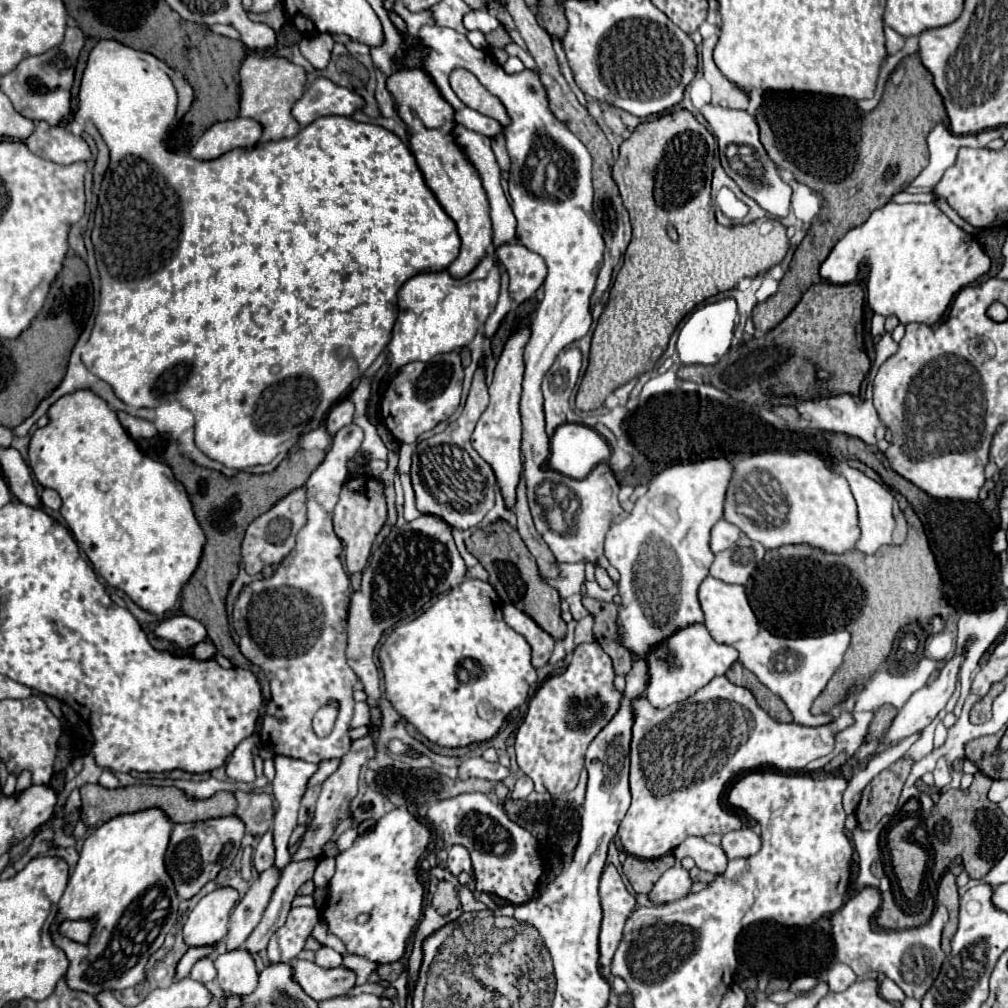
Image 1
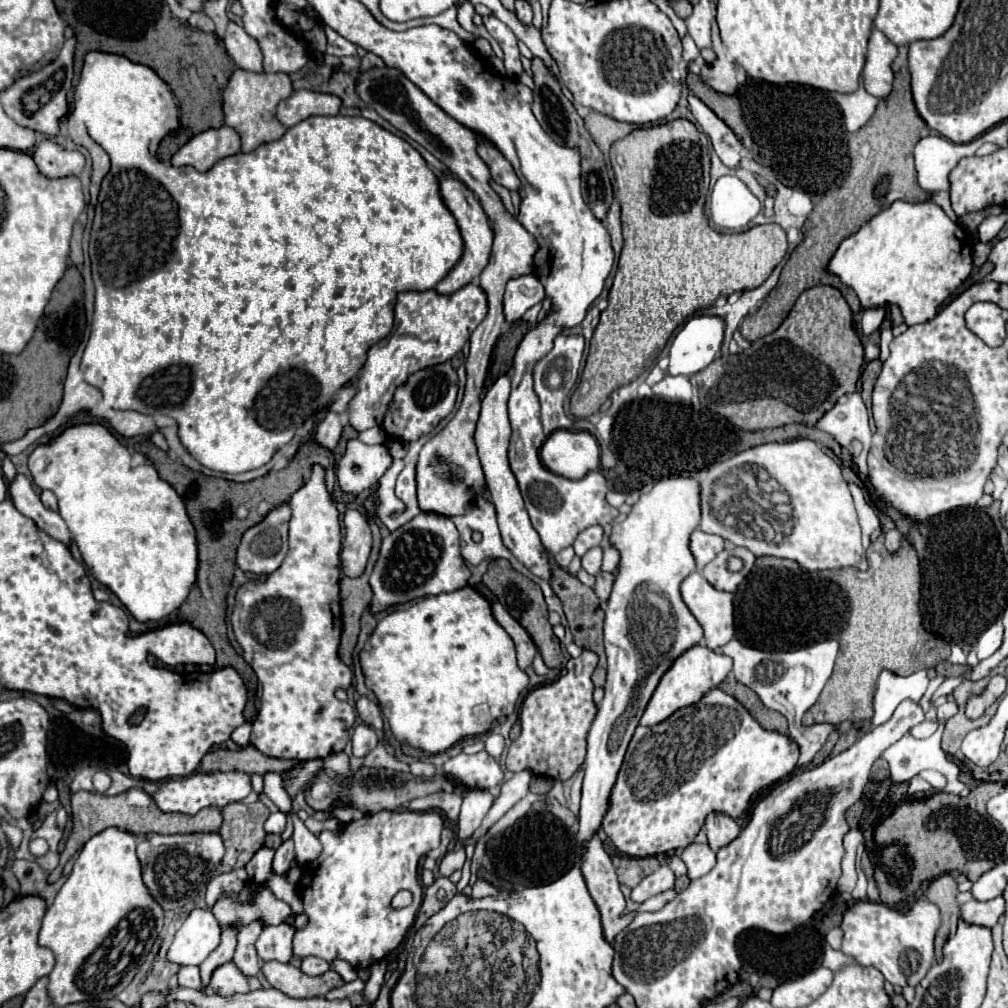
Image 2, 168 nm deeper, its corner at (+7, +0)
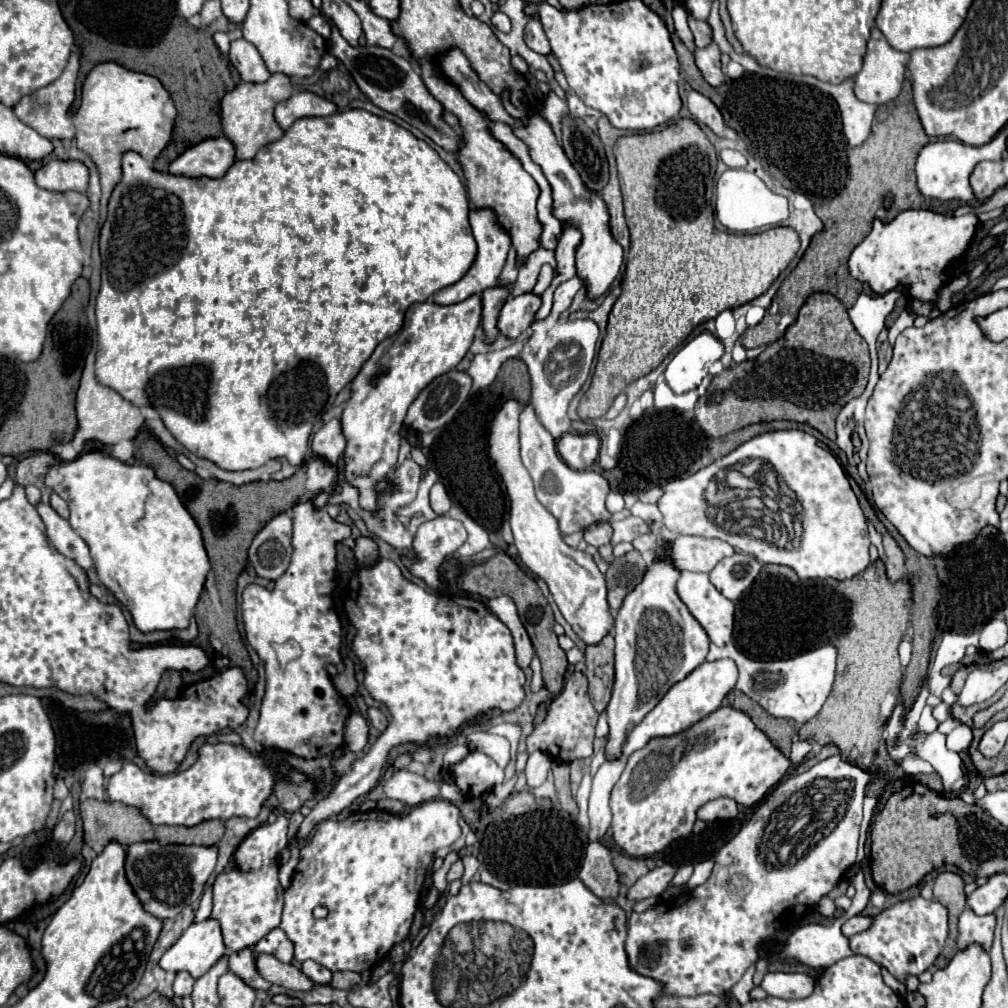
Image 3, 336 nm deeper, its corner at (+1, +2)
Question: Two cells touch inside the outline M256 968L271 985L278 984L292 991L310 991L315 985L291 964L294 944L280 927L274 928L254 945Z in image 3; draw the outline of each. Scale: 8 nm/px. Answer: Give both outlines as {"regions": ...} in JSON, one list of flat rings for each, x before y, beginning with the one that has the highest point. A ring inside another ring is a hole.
{"regions":[[[280,927,274,928,254,945,255,953,268,954,280,960,291,963,294,959,294,944]],[[255,953,255,962,260,976,271,985,278,984,292,991,310,991,315,986,294,964,280,962,274,956,260,953]]]}

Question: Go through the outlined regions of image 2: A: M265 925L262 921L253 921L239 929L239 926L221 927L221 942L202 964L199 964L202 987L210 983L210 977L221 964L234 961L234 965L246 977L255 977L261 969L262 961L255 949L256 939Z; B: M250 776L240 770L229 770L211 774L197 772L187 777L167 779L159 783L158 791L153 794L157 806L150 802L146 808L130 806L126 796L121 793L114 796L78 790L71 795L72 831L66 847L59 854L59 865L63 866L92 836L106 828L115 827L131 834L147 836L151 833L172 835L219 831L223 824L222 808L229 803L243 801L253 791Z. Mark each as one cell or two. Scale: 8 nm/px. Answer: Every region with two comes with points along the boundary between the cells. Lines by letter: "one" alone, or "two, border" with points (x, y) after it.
A: two, border (240, 929), (236, 936), (233, 960)
B: two, border (157, 805), (163, 812), (180, 812), (191, 815), (207, 805), (214, 805), (221, 809)

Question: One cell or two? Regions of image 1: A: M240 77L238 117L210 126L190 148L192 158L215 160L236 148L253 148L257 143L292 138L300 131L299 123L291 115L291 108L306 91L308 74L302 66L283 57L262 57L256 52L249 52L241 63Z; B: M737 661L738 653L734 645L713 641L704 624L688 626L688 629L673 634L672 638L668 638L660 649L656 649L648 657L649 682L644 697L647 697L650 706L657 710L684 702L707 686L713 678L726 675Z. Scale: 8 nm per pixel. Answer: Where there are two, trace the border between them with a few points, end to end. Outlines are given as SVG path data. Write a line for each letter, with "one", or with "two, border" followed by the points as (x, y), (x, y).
A: two, border (238, 117), (250, 117), (260, 125), (262, 131), (257, 140), (258, 142)
B: one

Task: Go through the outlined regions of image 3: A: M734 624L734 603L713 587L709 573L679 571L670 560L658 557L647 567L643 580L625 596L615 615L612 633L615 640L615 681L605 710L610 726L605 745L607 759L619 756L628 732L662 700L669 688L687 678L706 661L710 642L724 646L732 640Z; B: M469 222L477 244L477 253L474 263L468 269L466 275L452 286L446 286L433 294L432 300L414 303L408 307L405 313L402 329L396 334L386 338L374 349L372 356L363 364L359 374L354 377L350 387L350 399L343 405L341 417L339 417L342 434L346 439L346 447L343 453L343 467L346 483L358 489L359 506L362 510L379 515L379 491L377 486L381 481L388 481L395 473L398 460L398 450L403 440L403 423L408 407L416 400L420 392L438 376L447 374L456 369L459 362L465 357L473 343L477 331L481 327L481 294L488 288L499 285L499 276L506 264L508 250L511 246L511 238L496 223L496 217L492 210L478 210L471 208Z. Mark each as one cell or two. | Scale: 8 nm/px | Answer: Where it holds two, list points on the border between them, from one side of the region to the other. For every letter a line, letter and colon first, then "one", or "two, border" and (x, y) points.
A: two, border (680, 571), (674, 586), (675, 592), (689, 613), (699, 623), (710, 641)
B: two, border (480, 295), (472, 294), (462, 301), (449, 305), (441, 305), (432, 300)

